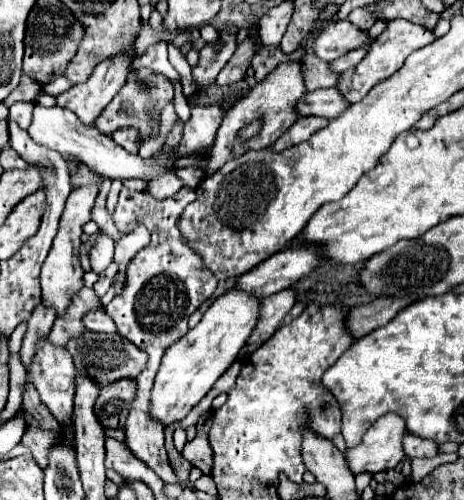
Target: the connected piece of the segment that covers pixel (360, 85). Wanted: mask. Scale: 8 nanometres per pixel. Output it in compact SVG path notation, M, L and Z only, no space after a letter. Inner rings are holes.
M393 18L393 20L389 20L389 22L387 22L387 28L385 28L385 30L375 38L375 42L367 48L365 58L363 58L357 66L345 70L345 72L339 76L337 90L343 94L343 98L345 98L349 104L359 102L361 98L367 96L367 92L369 92L375 84L379 84L381 80L389 78L393 72L397 72L397 70L403 66L405 58L407 58L411 52L415 52L415 50L419 50L419 48L431 44L433 40L435 40L435 36L433 36L433 32L429 32L427 28L421 28L421 26L417 26L417 24L409 22L409 20L403 20L403 18Z

